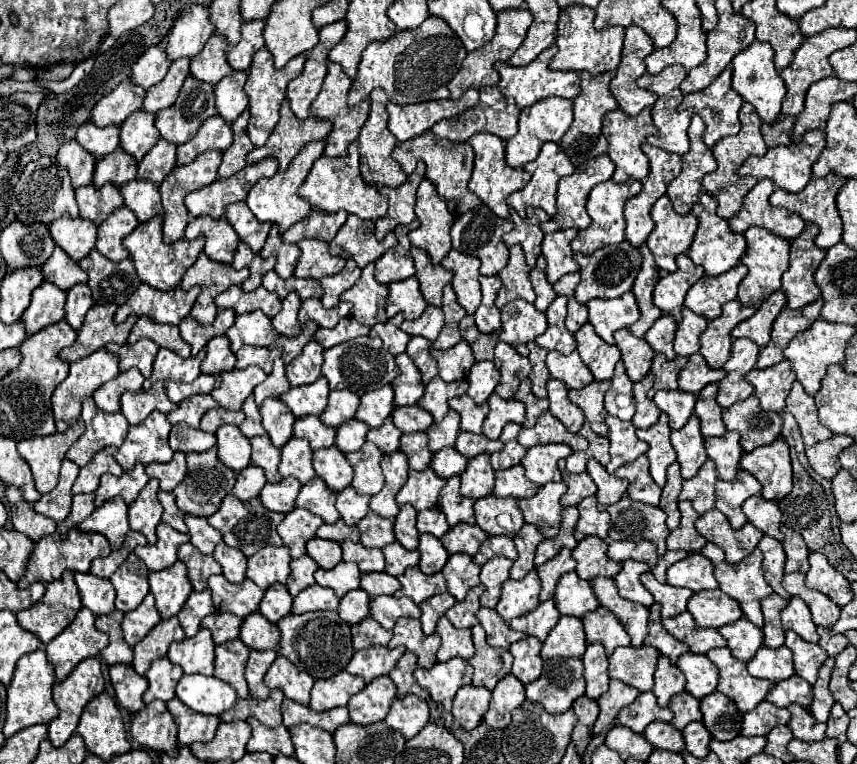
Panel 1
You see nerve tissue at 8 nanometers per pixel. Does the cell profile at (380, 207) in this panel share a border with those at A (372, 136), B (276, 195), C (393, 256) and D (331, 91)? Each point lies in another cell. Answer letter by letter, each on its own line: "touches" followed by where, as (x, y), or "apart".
A: touches (360, 170)
B: touches (304, 180)
C: apart
D: touches (343, 155)

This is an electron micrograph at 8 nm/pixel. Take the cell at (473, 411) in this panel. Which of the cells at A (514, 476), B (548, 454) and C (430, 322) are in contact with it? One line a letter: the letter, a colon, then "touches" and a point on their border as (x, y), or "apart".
A: apart
B: apart
C: apart

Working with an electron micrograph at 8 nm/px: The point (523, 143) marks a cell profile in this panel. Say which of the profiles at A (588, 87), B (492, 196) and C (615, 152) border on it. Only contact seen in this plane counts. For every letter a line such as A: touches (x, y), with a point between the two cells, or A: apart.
A: touches (571, 121)
B: touches (506, 160)
C: apart

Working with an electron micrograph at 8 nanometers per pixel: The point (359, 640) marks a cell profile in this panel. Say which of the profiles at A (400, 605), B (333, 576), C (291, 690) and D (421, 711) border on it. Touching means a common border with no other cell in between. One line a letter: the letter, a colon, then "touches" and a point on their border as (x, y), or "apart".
A: touches (380, 624)
B: apart
C: apart
D: apart

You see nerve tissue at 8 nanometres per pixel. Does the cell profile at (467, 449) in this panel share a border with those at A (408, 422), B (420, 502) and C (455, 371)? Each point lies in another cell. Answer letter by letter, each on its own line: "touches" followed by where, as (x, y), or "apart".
A: apart
B: apart
C: apart

